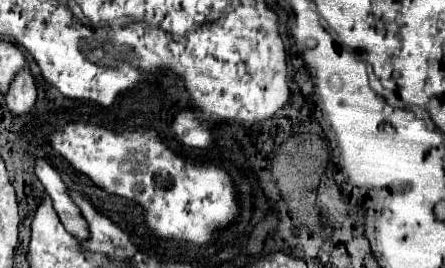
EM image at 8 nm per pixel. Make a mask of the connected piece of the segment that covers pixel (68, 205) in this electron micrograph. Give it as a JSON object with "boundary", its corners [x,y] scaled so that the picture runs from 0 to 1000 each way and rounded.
{"boundary":[[[83,597],[79,649],[92,672],[101,716],[110,724],[110,739],[115,739],[115,754],[119,754],[119,769],[124,769],[124,784],[128,784],[142,843],[146,843],[146,858],[160,881],[169,881],[182,910],[191,910],[200,896],[200,843],[196,843],[178,769],[160,746],[160,731],[151,716],[151,694],[142,687],[137,657],[128,649],[128,634],[110,604]]]}

